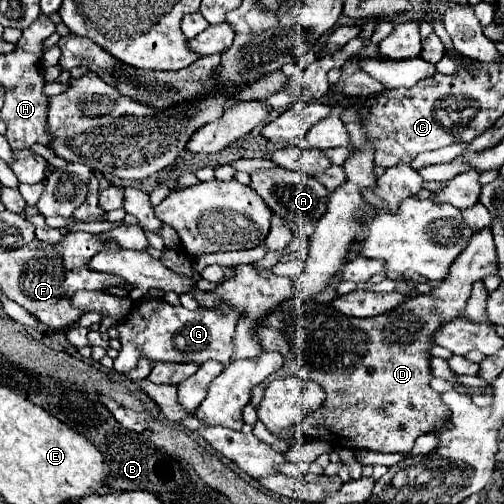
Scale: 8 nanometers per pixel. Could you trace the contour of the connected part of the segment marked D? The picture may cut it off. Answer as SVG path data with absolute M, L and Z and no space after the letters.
M482 229L474 233L464 247L464 251L456 257L450 277L444 279L438 287L434 287L430 293L422 293L418 297L406 299L404 305L390 311L388 315L358 319L348 317L344 313L338 313L330 305L322 305L320 301L306 301L302 297L292 297L288 301L282 301L280 307L276 307L272 313L268 313L260 325L254 327L256 339L262 345L262 351L278 351L284 357L282 369L278 369L274 375L270 375L266 381L262 381L258 387L252 389L252 405L258 407L262 401L262 393L266 385L284 375L300 375L300 377L312 377L318 381L324 391L328 391L328 409L340 411L340 415L310 415L310 419L302 421L302 431L308 437L326 439L336 447L346 449L368 449L368 451L380 451L380 453L406 453L412 449L414 441L422 433L440 431L448 425L450 409L442 403L440 393L430 389L430 363L426 349L432 345L430 337L436 329L442 327L440 315L444 315L446 321L452 321L456 317L462 317L466 301L470 297L472 283L476 279L482 279L486 275L496 275L496 257L494 257L494 241L490 237L490 229Z

